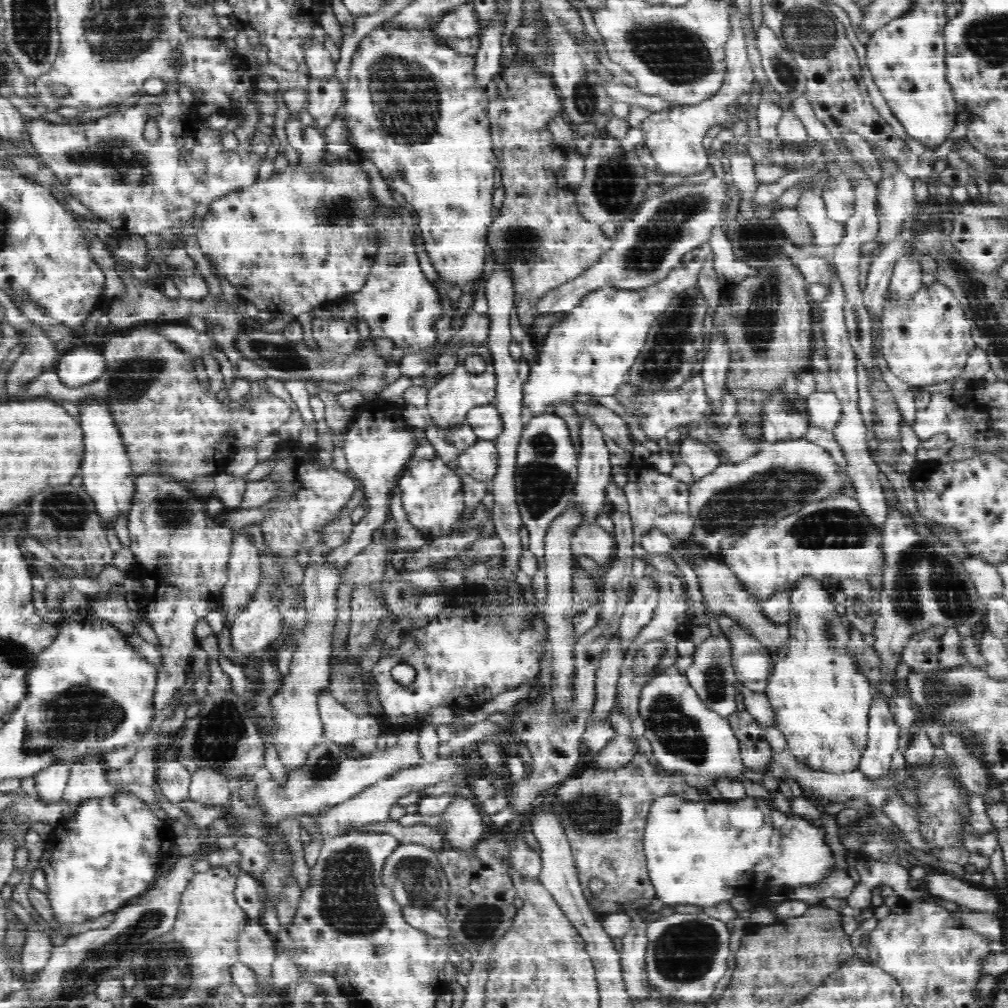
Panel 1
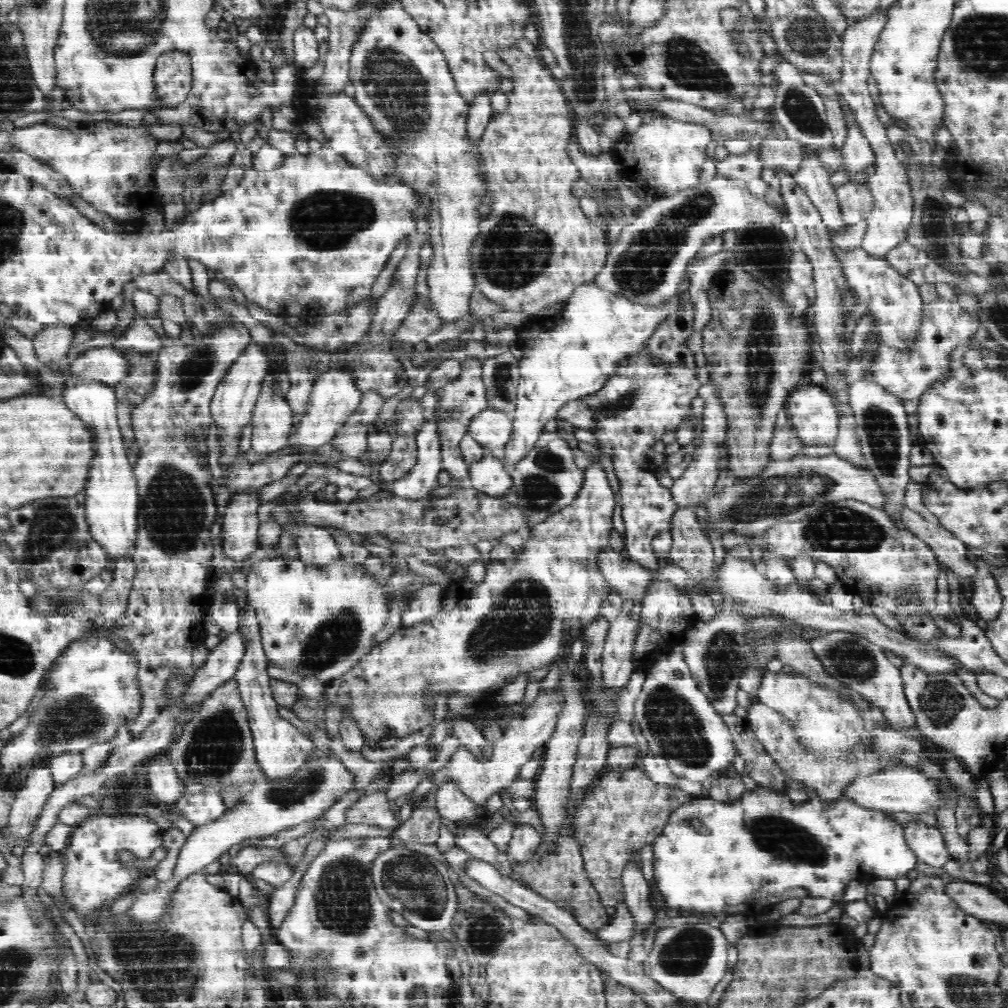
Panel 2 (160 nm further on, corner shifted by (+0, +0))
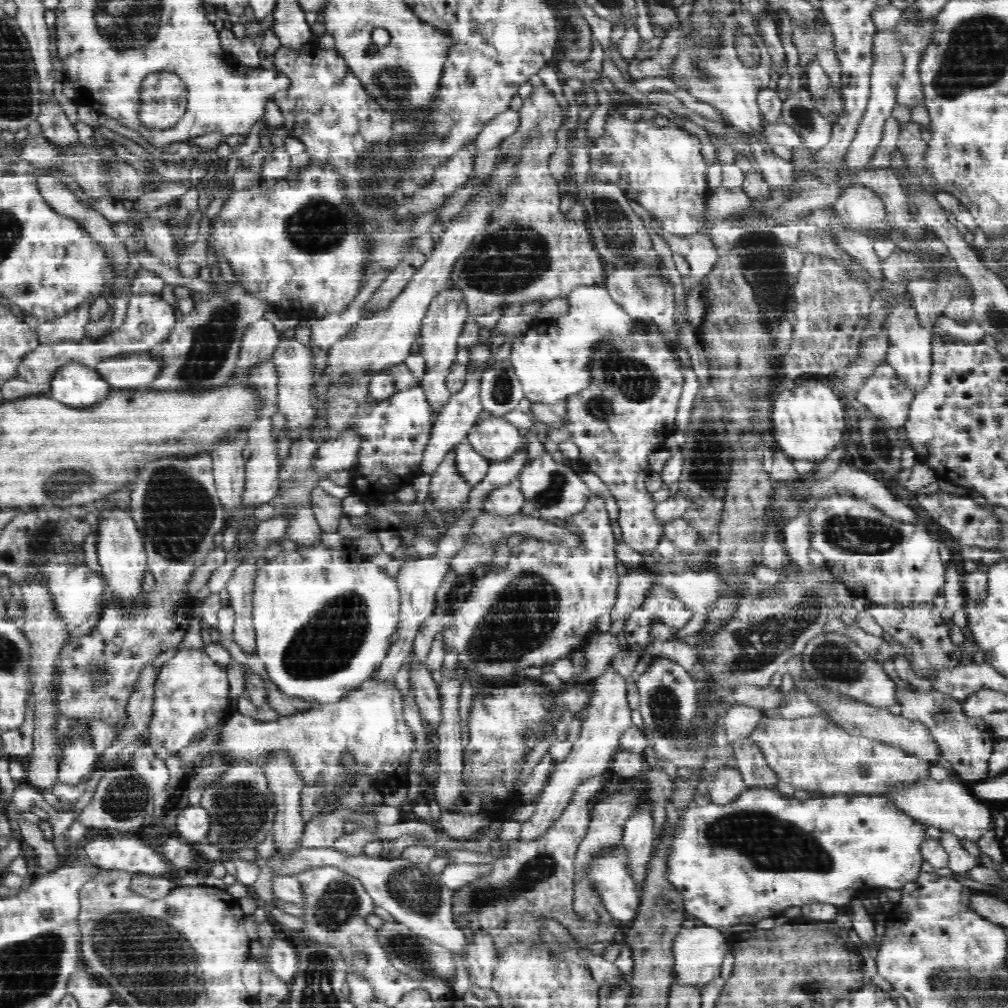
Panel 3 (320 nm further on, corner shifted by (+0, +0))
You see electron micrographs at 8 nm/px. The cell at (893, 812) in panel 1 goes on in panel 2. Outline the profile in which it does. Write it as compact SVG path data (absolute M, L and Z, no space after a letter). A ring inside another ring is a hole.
M922 821L904 825L904 836L918 861L942 868L949 860L943 834L936 827L928 827Z

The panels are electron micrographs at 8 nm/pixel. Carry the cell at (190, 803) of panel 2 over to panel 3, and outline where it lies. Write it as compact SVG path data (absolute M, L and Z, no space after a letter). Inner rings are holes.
M199 804L188 805L178 814L173 833L195 846L205 840L209 828L208 813Z

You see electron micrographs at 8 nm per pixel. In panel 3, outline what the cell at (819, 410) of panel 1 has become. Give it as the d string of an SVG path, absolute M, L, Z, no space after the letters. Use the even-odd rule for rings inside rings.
M804 382L794 390L784 390L778 400L774 400L774 440L790 458L826 458L844 438L846 408L845 399L833 383L828 386L822 382Z

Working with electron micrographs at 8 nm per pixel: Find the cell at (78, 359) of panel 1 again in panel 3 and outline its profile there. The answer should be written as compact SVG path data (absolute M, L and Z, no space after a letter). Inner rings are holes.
M149 353L120 354L102 358L94 368L113 389L142 390L142 386L148 386L160 374L162 363L160 357L152 357Z

